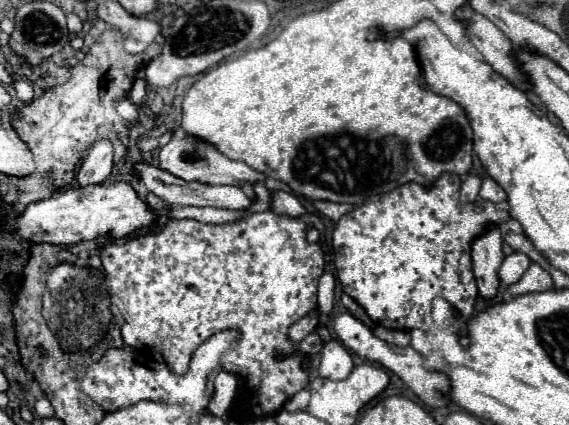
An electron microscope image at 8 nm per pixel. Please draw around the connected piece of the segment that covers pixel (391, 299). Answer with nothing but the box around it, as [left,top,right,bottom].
[332,174,510,330]

